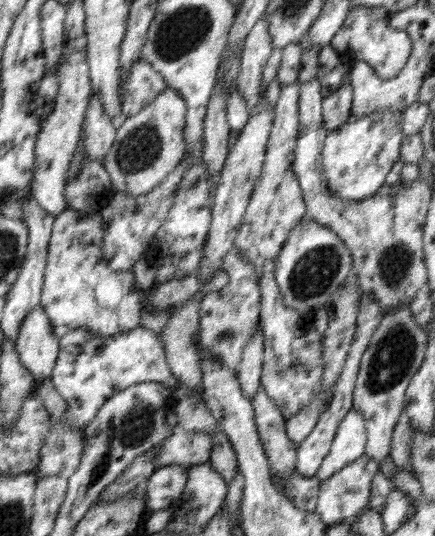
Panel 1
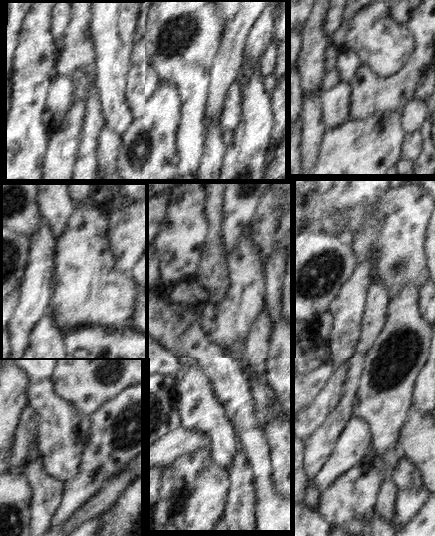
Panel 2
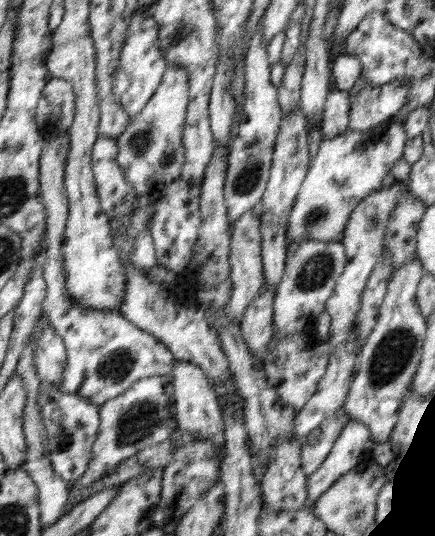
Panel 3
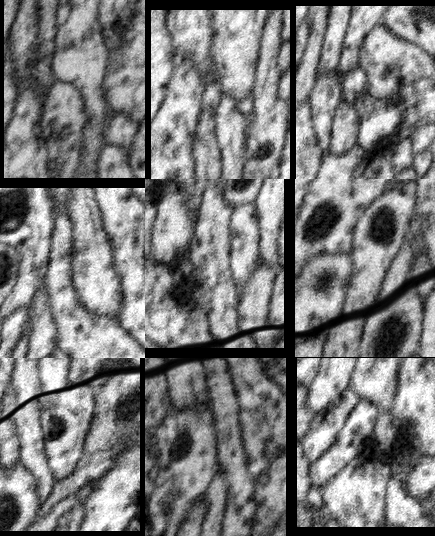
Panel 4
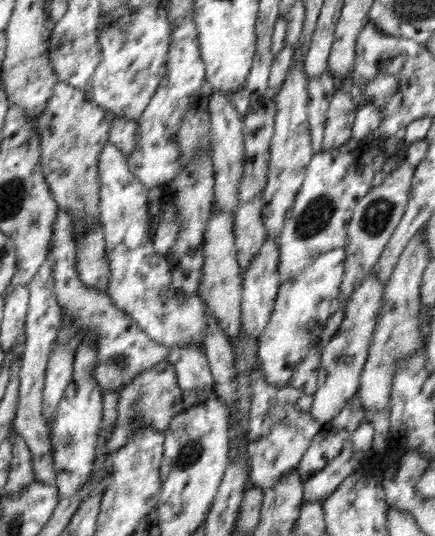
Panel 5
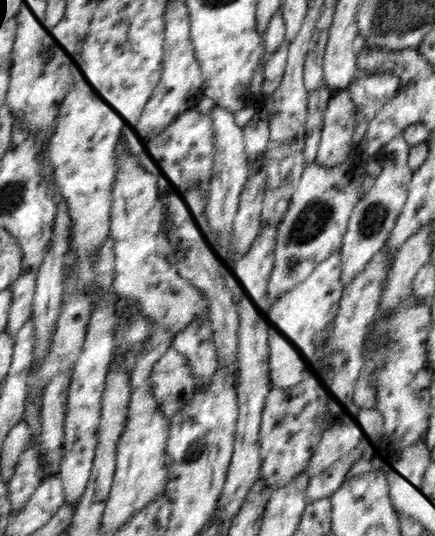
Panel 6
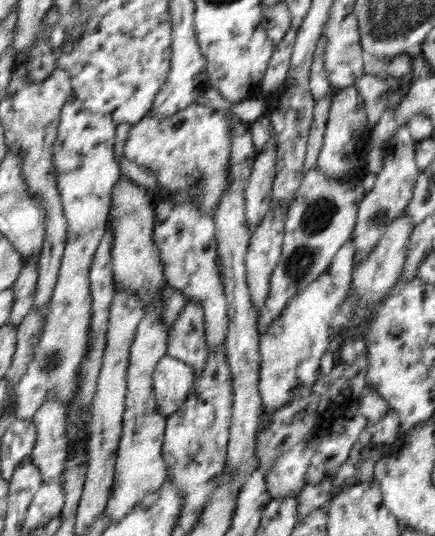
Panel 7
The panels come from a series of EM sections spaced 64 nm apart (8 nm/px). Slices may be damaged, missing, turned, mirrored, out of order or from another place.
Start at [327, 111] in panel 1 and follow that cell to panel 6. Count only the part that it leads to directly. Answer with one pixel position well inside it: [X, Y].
[340, 120]

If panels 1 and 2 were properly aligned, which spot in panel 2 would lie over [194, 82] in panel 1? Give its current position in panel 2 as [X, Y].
[189, 84]

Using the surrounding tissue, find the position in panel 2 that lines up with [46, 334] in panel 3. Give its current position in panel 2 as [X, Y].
[49, 340]

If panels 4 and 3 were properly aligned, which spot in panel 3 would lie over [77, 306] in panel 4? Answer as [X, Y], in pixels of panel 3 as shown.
[75, 292]

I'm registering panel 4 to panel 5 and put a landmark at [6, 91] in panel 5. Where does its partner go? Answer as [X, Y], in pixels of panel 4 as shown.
[12, 94]

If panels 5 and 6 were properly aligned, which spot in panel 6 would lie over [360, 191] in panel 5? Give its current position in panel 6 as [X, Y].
[355, 196]

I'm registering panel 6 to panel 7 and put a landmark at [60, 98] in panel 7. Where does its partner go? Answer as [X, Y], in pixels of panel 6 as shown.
[67, 92]

